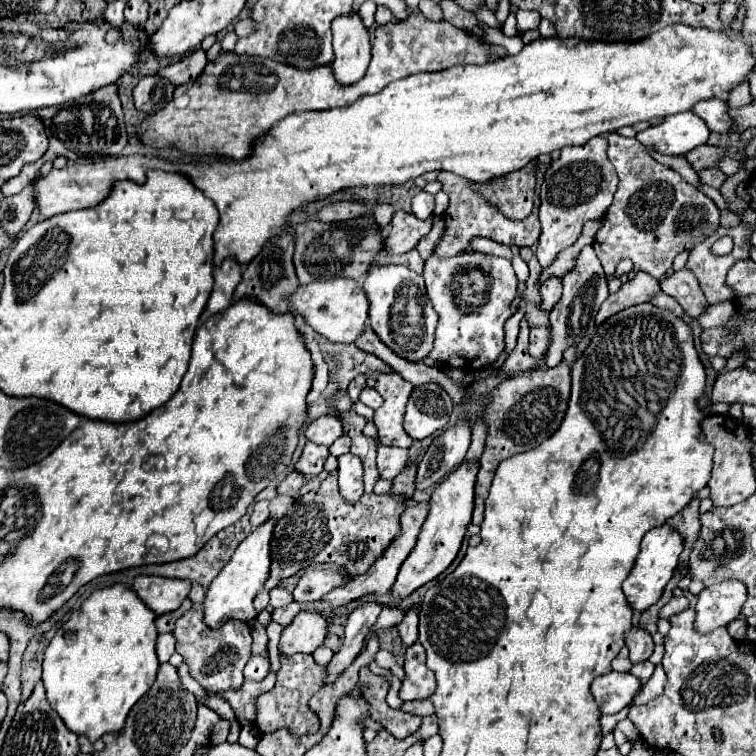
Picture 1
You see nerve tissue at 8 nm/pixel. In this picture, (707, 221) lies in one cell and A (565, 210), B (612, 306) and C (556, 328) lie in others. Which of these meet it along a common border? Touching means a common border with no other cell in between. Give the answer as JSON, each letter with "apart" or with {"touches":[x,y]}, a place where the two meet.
{"A":{"touches":[615,172]},"B":{"touches":[651,274]},"C":{"touches":[598,259]}}

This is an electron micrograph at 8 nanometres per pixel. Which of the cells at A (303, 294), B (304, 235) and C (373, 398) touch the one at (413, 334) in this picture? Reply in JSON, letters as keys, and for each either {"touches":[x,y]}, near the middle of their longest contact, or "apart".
{"A":{"touches":[367,300]},"B":{"touches":[366,274]},"C":"apart"}

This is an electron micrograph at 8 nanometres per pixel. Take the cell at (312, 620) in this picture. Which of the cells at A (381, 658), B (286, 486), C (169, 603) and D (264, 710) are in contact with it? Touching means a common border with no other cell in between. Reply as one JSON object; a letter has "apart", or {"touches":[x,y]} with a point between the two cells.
{"A":"apart","B":"apart","C":"apart","D":{"touches":[295,653]}}

